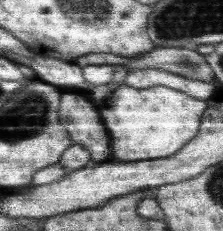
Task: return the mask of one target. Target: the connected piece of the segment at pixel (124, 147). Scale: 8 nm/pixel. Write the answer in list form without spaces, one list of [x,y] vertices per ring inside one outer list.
[[[167,86],[118,88],[108,100],[108,106],[100,108],[112,136],[112,160],[134,162],[174,155],[199,134],[202,114],[207,108],[207,101]]]

